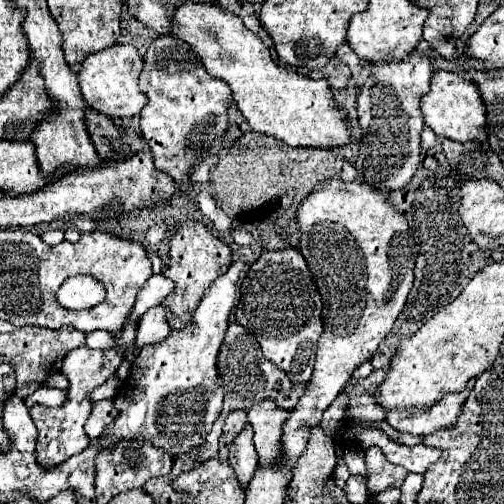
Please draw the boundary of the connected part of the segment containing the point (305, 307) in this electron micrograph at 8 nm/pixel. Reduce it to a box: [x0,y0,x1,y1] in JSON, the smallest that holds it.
[235,249,323,383]

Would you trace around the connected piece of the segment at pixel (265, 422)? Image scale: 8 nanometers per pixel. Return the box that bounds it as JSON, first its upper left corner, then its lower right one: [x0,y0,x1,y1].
[249,401,289,467]

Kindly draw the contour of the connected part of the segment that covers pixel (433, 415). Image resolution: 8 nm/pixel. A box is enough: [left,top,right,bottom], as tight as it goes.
[385,379,476,435]

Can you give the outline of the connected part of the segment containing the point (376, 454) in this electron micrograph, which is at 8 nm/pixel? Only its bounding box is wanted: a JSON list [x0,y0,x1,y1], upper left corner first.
[365,446,409,497]

